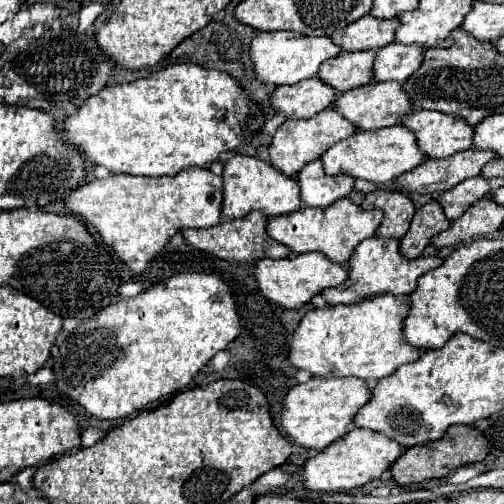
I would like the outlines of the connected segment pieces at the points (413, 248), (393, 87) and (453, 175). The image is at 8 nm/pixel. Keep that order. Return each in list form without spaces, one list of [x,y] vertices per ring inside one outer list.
[[[436,200],[424,204],[416,210],[410,230],[404,234],[404,238],[400,238],[400,254],[404,254],[404,258],[408,260],[418,258],[422,250],[428,246],[430,238],[446,230],[448,226],[450,222],[446,220],[442,206]]]
[[[370,82],[366,86],[358,86],[356,90],[336,94],[332,104],[358,130],[378,130],[384,126],[400,124],[400,118],[410,112],[410,100],[398,82]]]
[[[462,150],[442,160],[424,160],[414,170],[398,176],[396,186],[402,192],[440,194],[454,188],[458,182],[478,176],[482,166],[496,156],[488,150]]]

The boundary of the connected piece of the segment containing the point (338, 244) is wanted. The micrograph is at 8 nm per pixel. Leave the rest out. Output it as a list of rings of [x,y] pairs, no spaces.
[[[344,198],[344,200],[334,202],[334,206],[326,206],[326,210],[322,210],[322,208],[300,208],[292,214],[268,218],[266,232],[268,232],[268,236],[278,240],[280,244],[288,246],[292,254],[322,252],[326,258],[330,258],[330,262],[344,264],[350,258],[352,250],[362,240],[374,236],[380,222],[382,222],[380,210],[362,210],[360,206],[356,206],[348,198]]]

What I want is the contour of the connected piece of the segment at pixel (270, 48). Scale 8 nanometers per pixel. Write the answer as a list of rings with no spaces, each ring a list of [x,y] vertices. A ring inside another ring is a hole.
[[[256,32],[256,38],[250,42],[250,58],[254,66],[254,74],[264,84],[296,84],[304,78],[314,78],[318,74],[318,66],[338,56],[340,48],[324,36],[302,36],[296,32]]]

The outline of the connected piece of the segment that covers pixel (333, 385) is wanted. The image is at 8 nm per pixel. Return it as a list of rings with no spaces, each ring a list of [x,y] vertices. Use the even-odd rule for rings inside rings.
[[[312,378],[304,384],[296,384],[284,396],[280,410],[282,432],[296,444],[308,450],[322,450],[334,440],[346,434],[346,426],[352,424],[354,414],[370,400],[370,388],[360,378]]]

